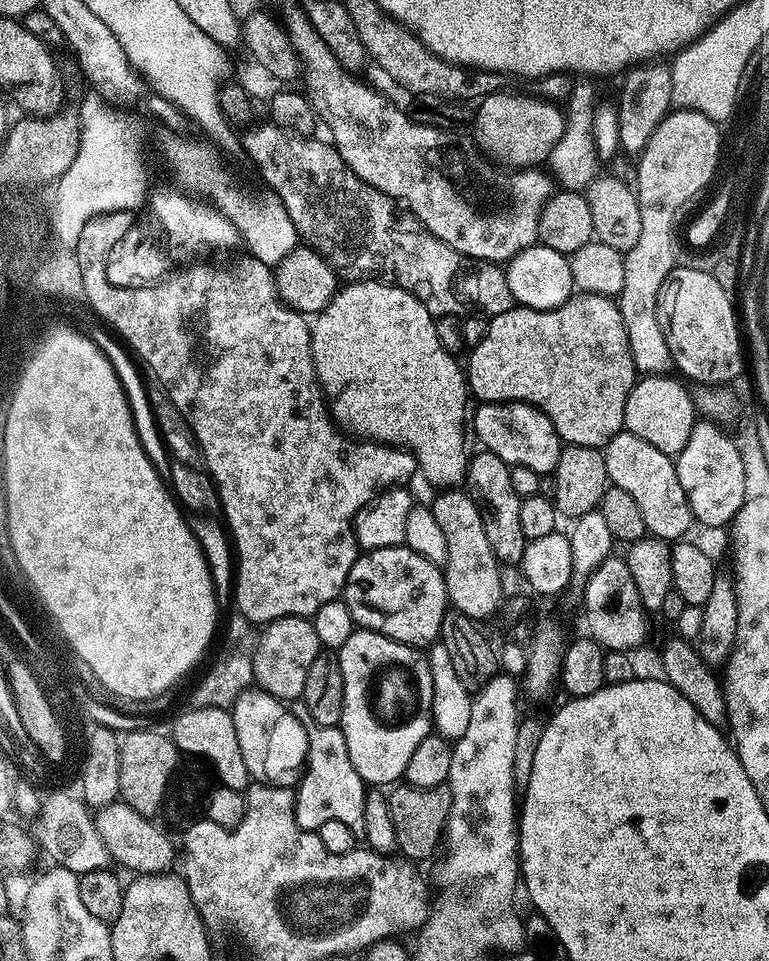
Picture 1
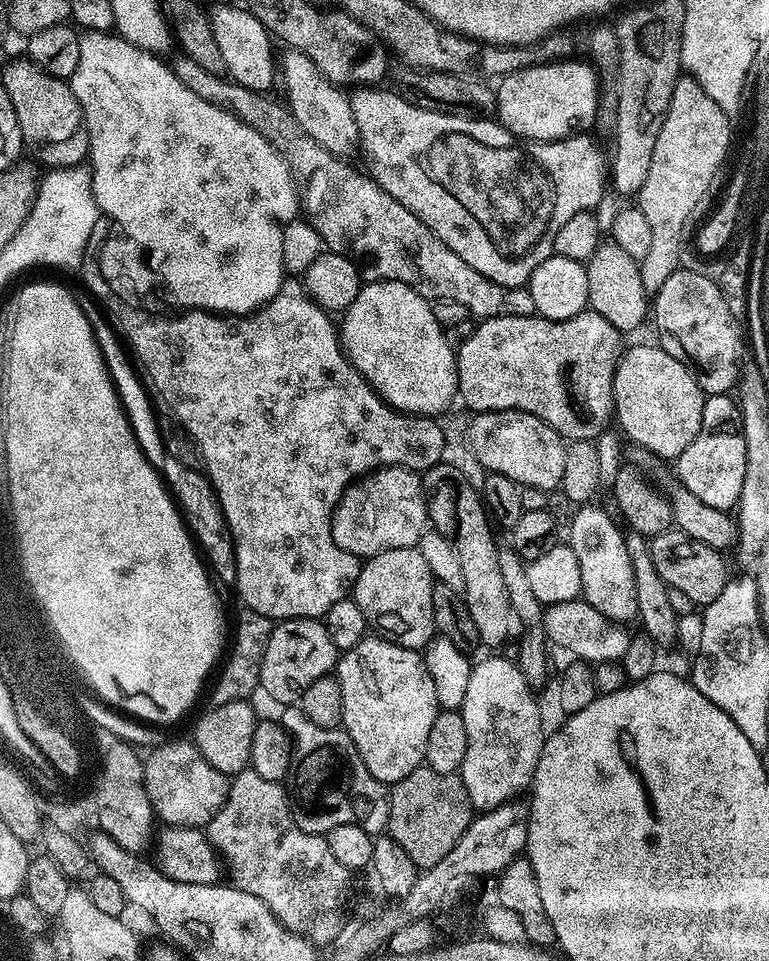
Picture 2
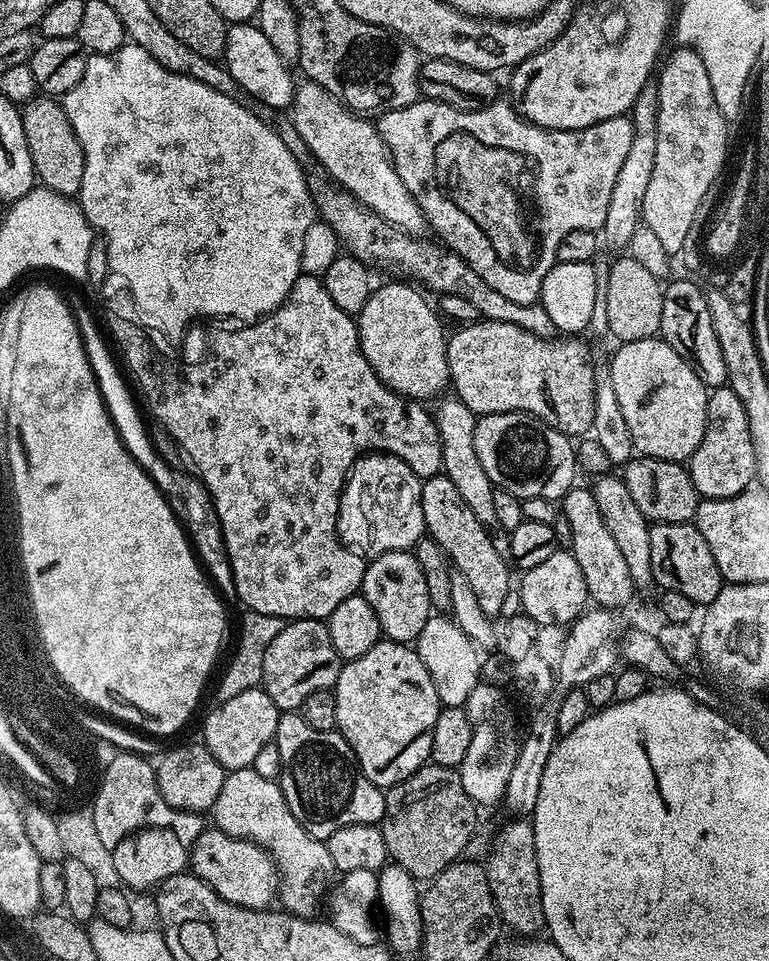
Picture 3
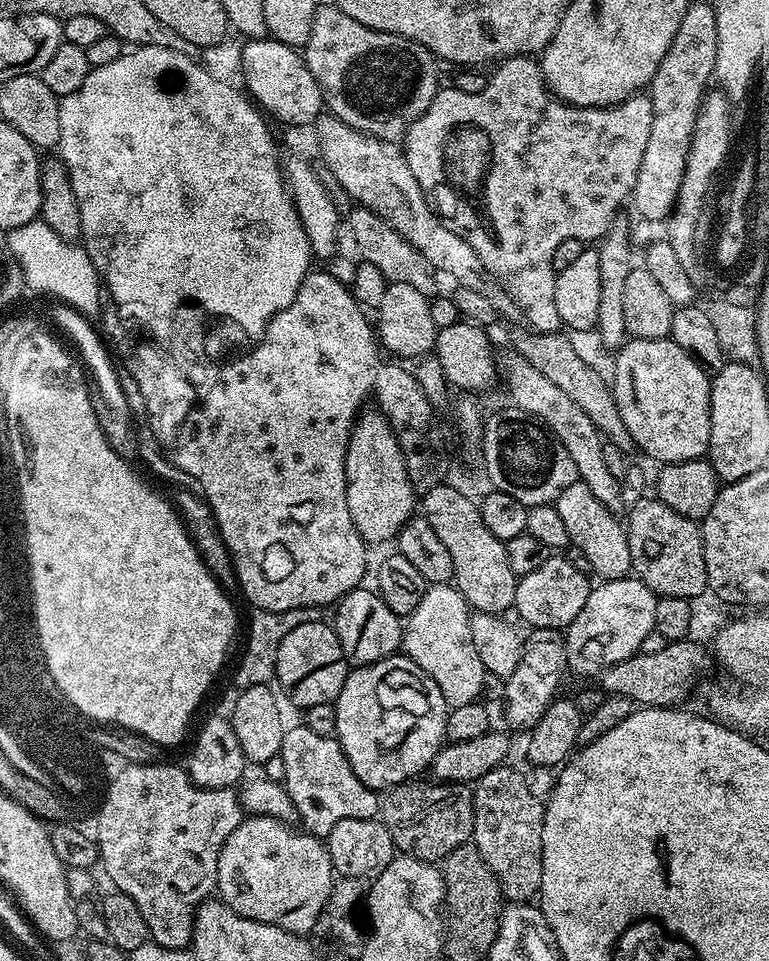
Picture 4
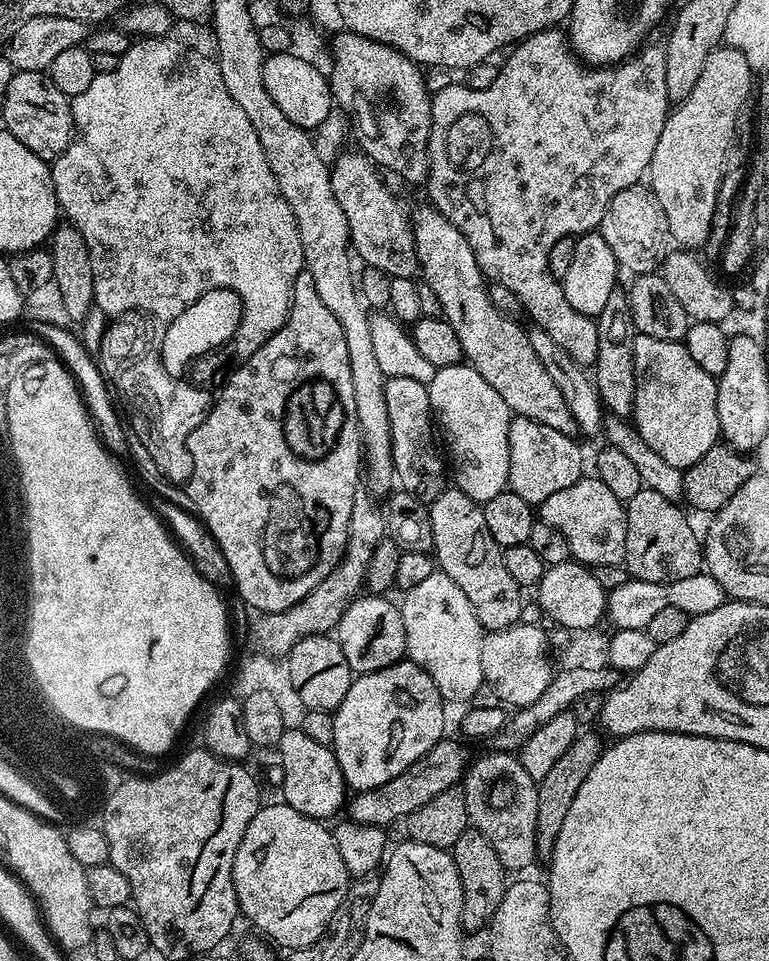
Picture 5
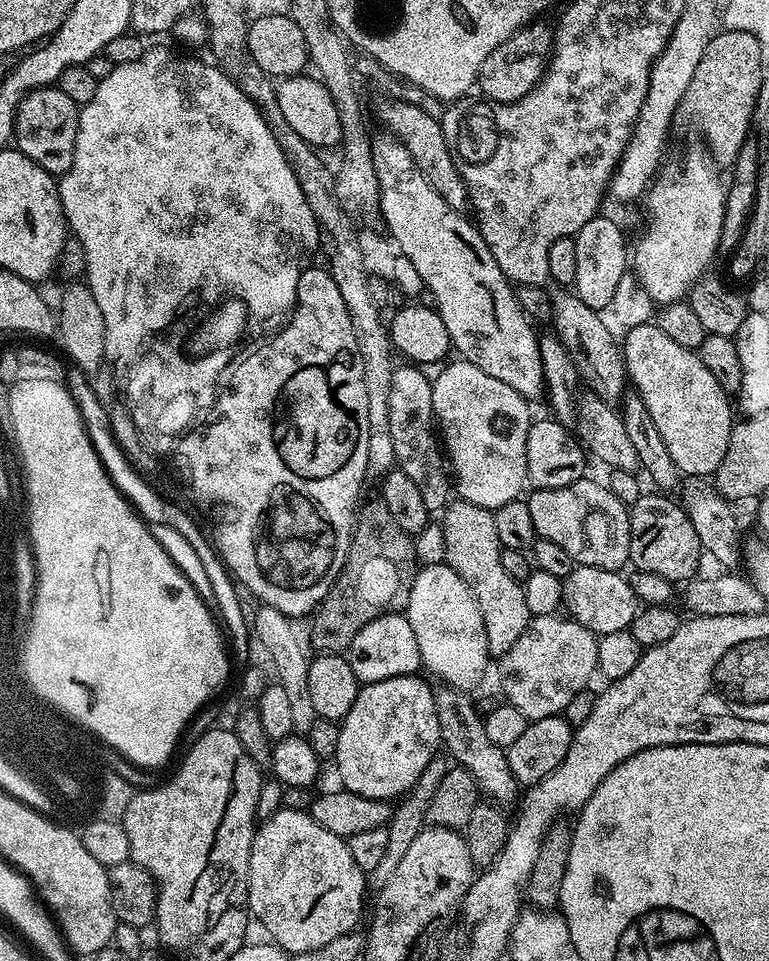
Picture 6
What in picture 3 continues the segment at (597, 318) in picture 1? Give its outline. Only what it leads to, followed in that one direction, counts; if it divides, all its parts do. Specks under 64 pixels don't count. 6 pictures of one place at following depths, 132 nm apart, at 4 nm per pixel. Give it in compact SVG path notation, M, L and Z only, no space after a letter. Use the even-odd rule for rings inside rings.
M483 318L457 329L447 337L448 378L451 387L456 387L454 396L477 417L495 412L529 412L569 438L592 432L594 357L580 338L539 336L510 322Z

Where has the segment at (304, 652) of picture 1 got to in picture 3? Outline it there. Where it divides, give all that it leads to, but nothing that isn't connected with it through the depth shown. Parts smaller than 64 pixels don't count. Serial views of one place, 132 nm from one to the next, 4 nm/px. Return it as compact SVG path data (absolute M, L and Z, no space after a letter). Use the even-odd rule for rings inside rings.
M293 620L285 623L284 629L270 642L264 663L265 692L274 698L281 713L295 712L318 690L335 689L342 661L334 642L330 642L330 630L323 620Z

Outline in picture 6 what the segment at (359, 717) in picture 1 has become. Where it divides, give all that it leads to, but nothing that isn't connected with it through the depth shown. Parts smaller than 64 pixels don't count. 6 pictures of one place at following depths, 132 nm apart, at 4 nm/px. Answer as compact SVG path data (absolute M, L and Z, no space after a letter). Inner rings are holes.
M413 674L386 678L382 682L361 687L360 693L354 698L354 706L350 706L350 714L339 721L338 750L334 757L334 765L340 771L340 780L344 783L341 785L347 791L362 794L362 798L395 801L416 785L422 770L426 770L433 756L437 755L441 739L438 710L434 706L434 688L422 677Z

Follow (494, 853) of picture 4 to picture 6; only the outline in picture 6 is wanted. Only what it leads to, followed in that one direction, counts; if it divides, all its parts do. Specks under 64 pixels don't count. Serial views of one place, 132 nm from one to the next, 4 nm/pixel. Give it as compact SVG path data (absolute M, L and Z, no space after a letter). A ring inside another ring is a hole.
M440 686L435 689L434 706L438 710L441 745L459 767L467 768L485 797L508 806L512 799L512 803L517 799L518 785L510 770L507 753L505 749L494 746L487 737L481 713L476 713L476 708L468 696L471 695L467 691L458 688Z

